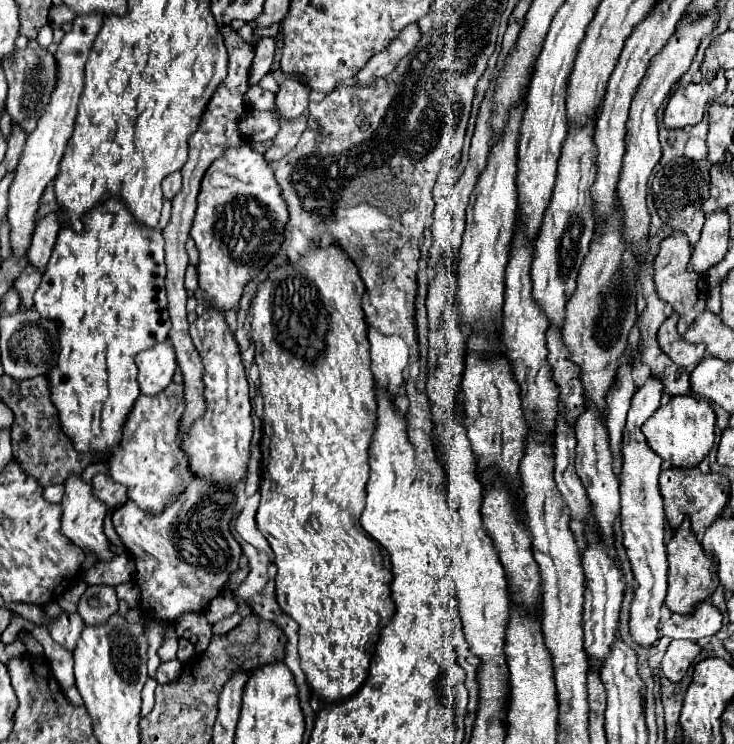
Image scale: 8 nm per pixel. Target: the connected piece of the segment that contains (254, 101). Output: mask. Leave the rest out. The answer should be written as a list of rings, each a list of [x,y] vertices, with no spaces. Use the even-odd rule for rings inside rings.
[[[253,86],[248,91],[249,94],[245,94],[245,102],[251,108],[257,108],[257,110],[277,110],[275,96],[271,92],[263,90],[261,86]]]

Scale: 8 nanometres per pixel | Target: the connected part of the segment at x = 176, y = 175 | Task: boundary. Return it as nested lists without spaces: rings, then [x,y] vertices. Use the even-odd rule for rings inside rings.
[[[173,172],[163,180],[163,196],[171,200],[181,190],[181,172]]]

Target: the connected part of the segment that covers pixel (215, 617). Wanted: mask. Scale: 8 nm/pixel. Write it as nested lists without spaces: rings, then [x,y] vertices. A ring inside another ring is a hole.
[[[219,594],[217,598],[213,598],[213,602],[209,602],[209,612],[205,608],[205,616],[211,624],[235,614],[239,608],[239,604],[235,602],[235,598],[231,594]]]

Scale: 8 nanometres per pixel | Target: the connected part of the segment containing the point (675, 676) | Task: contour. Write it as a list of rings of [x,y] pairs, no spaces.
[[[673,640],[663,656],[661,670],[671,682],[681,682],[687,676],[687,670],[695,656],[701,652],[701,648],[695,642],[689,640]]]

